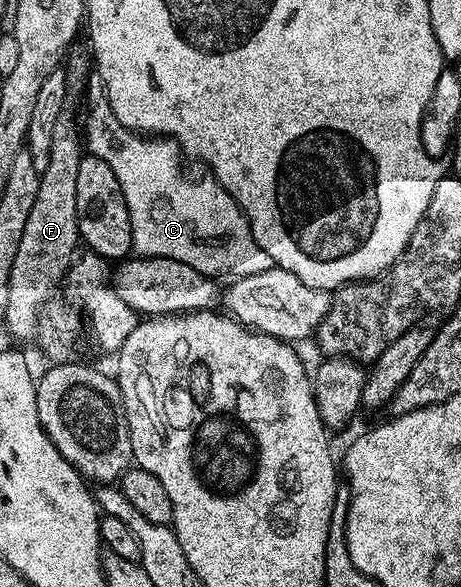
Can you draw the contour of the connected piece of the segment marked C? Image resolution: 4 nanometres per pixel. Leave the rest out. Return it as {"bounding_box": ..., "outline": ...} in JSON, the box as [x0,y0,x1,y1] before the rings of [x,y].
{"bounding_box":[83,72,274,279],"outline":[[[96,72],[90,73],[89,85],[83,98],[84,101],[89,101],[85,122],[83,118],[84,145],[92,157],[103,160],[103,164],[107,164],[111,172],[115,172],[115,180],[119,180],[119,188],[123,188],[123,200],[127,200],[127,212],[131,216],[133,250],[138,255],[179,260],[183,264],[191,264],[191,268],[195,268],[200,274],[233,274],[229,276],[234,279],[274,269],[271,256],[267,256],[267,252],[263,252],[263,248],[259,248],[259,244],[253,239],[249,220],[237,206],[237,201],[212,176],[192,182],[181,167],[181,147],[172,138],[142,136],[123,128],[123,124],[115,120],[115,112],[111,112],[111,104],[105,95],[105,85]]]}

